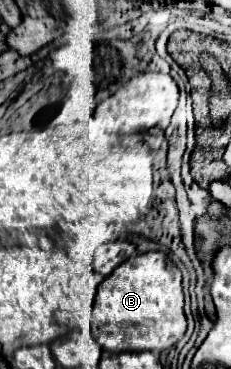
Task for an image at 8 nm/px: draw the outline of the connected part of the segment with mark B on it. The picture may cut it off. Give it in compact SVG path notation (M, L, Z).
M163 251L129 257L99 285L91 317L91 333L107 353L163 351L173 347L183 337L185 329L181 271Z

